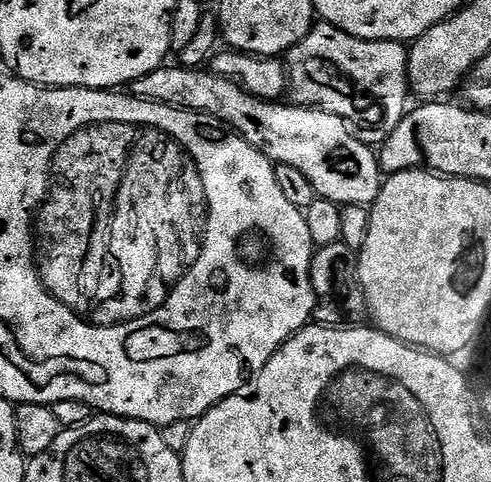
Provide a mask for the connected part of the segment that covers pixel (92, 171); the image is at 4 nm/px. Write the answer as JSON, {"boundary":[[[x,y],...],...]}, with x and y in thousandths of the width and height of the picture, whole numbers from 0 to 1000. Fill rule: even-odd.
{"boundary":[[[181,249],[108,307],[100,349],[92,349],[92,398],[59,432],[67,573],[75,573],[84,606],[100,622],[114,618],[157,672],[198,680],[198,689],[238,689],[238,680],[320,656],[360,614],[360,598],[393,573],[393,556],[418,531],[426,465],[434,465],[434,415],[418,390],[418,357],[405,357],[385,326],[369,282],[352,282],[336,266]]]}

